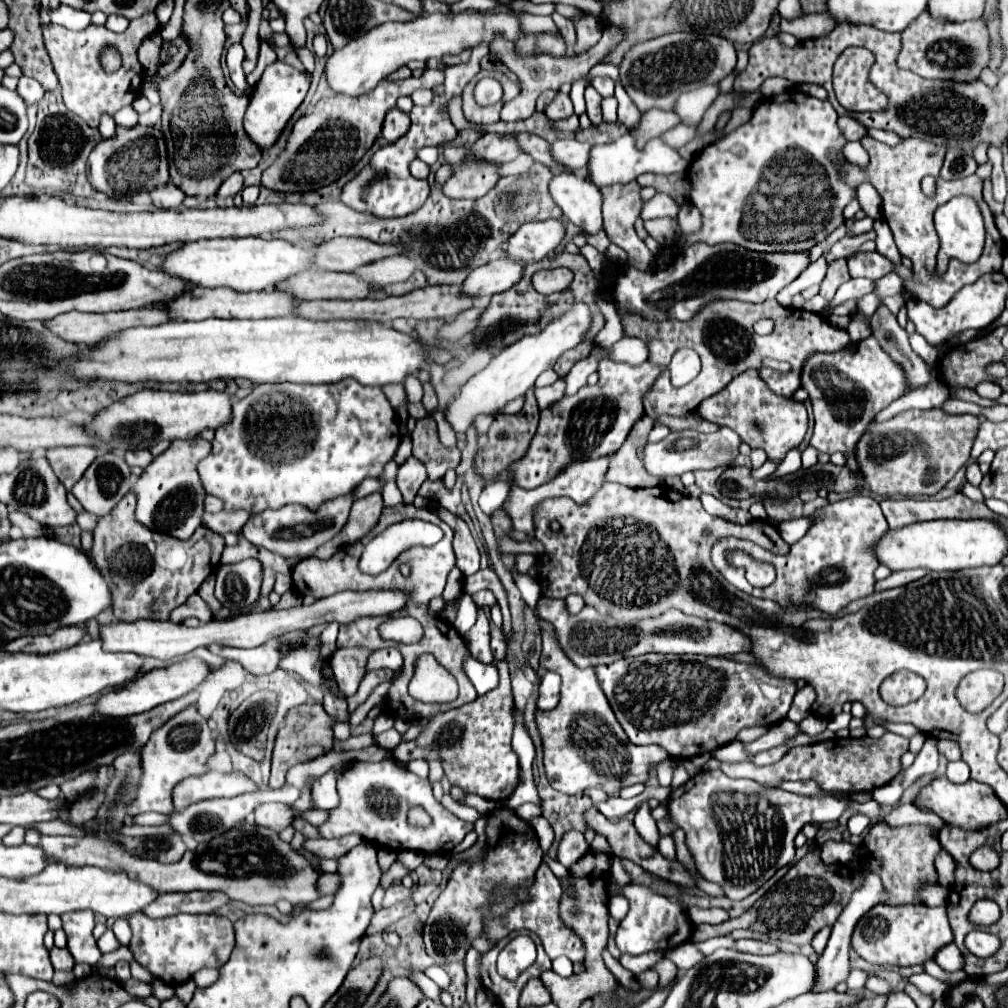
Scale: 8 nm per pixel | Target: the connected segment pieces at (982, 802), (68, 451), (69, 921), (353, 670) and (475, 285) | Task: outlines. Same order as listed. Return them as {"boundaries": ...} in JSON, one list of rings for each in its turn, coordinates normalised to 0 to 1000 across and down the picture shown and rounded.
{"boundaries":[[[[931,771],[911,787],[909,795],[919,805],[929,807],[933,813],[937,813],[937,816],[946,816],[956,822],[970,822],[976,818],[984,818],[998,809],[998,803],[992,797],[992,793],[986,789],[986,785],[980,779],[964,775],[964,773],[954,779],[948,779],[948,777],[940,775],[938,771]]],[[[56,443],[46,447],[46,455],[50,457],[60,479],[65,485],[71,485],[71,481],[83,471],[83,467],[95,455],[95,445],[93,443]]],[[[79,904],[79,906],[63,906],[62,908],[63,926],[67,930],[67,941],[75,955],[87,955],[91,959],[97,957],[101,945],[91,930],[93,922],[93,906]]],[[[361,642],[331,646],[331,650],[327,654],[327,662],[335,676],[335,684],[343,691],[347,691],[355,686],[355,680],[357,680],[359,672],[363,670],[363,660],[365,660],[367,650],[369,650],[369,646],[365,646]]],[[[506,255],[490,257],[478,265],[472,265],[458,281],[458,289],[476,297],[484,297],[490,291],[498,291],[510,285],[520,269],[522,261],[508,259]]]]}

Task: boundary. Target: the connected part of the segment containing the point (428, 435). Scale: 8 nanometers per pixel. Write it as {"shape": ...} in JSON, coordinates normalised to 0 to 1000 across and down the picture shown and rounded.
{"shape":[[[429,414],[415,416],[407,436],[409,436],[409,451],[421,457],[425,465],[425,475],[438,475],[444,465],[454,463],[456,447],[452,443],[442,443],[437,439],[433,418]]]}

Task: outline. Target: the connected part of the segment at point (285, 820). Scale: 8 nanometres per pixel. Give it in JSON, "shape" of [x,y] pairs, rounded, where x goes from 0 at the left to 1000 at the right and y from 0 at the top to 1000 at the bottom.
{"shape":[[[262,797],[252,803],[254,816],[268,820],[272,824],[280,824],[290,816],[290,805],[286,799],[280,797]]]}

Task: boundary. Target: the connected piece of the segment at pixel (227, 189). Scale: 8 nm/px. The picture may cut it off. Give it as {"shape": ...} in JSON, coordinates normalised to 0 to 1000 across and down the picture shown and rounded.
{"shape":[[[230,172],[216,188],[218,195],[232,195],[234,191],[240,189],[240,174],[238,172]]]}

